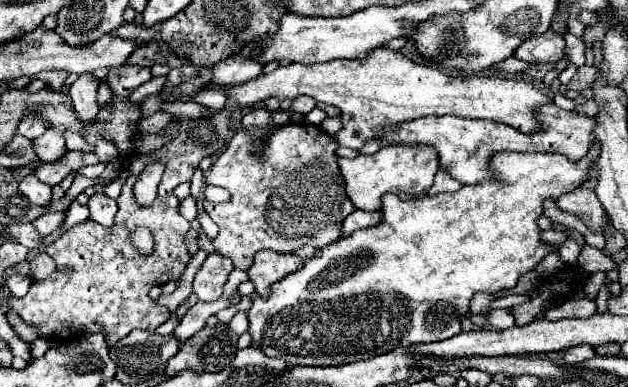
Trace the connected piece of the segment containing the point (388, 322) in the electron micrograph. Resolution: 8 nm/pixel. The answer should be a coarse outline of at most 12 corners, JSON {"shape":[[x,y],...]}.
{"shape":[[598,142],[496,154],[452,194],[250,296],[252,344],[340,366],[460,334],[554,250]]}

